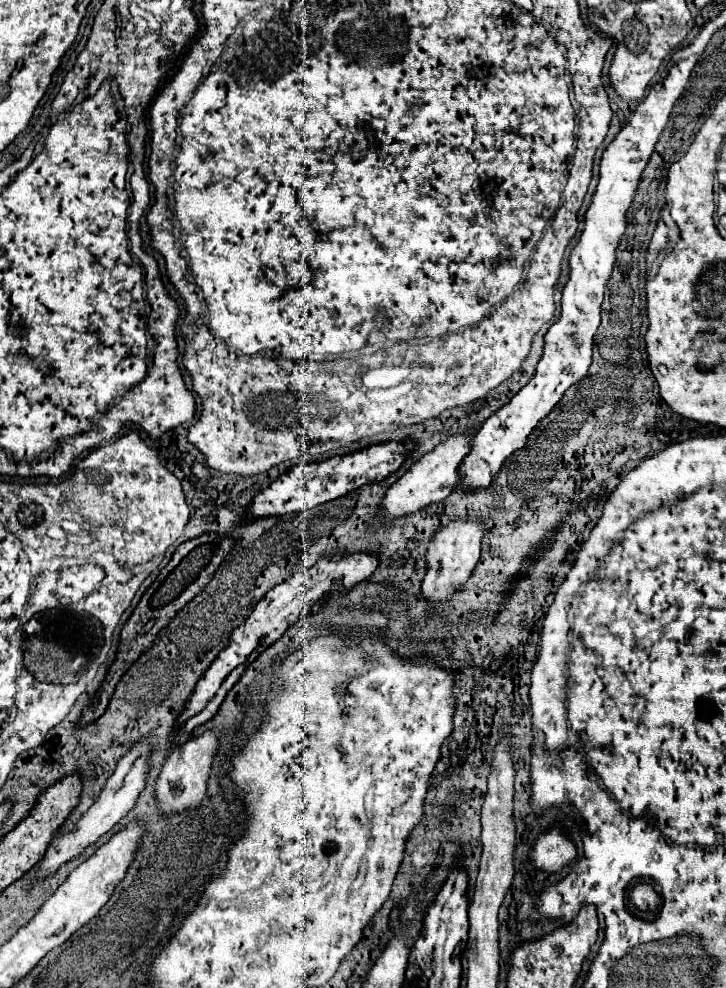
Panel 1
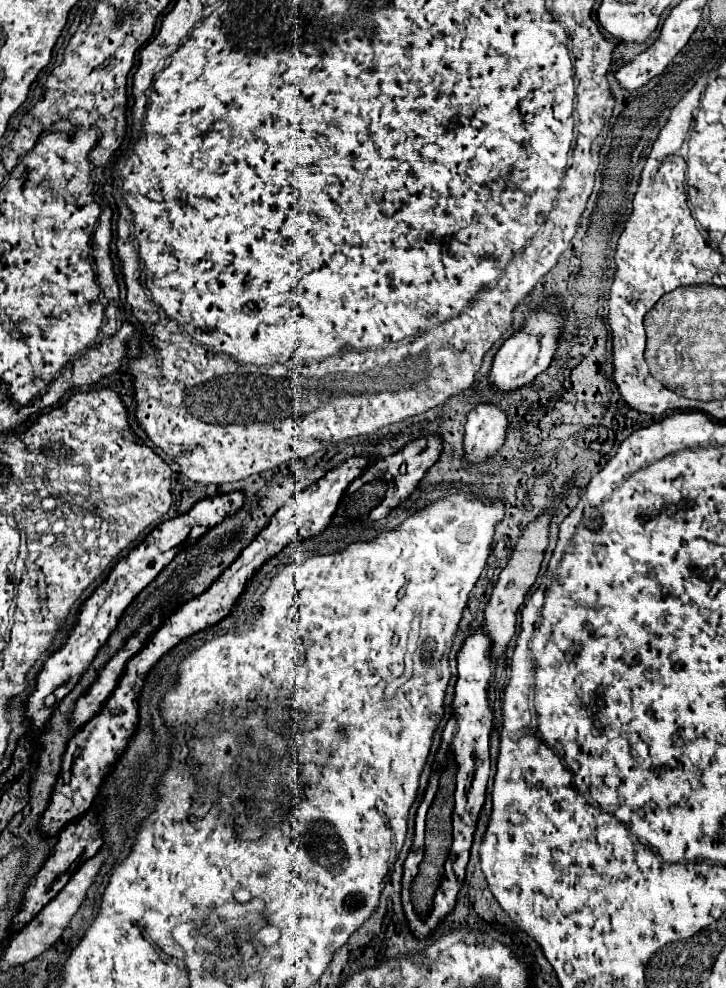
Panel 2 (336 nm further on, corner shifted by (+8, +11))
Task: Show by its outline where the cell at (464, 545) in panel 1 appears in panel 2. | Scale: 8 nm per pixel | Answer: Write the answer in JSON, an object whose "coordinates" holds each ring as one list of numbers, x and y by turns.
{"coordinates":[[478,403,466,423,466,463,480,463,502,447,508,429,508,413,494,403]]}

